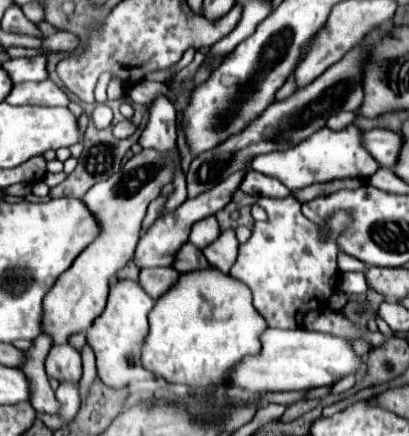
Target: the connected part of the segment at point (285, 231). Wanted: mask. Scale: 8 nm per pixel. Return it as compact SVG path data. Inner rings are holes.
M286 196L282 200L278 198L260 198L258 204L266 210L268 220L266 222L256 222L252 228L252 236L248 238L246 244L240 244L240 252L238 252L238 260L230 270L230 276L242 280L244 284L248 284L248 288L252 290L254 296L254 308L260 312L260 316L266 320L268 328L284 328L284 330L296 330L304 326L304 316L314 310L320 308L322 302L328 302L328 298L336 292L338 286L338 236L342 236L342 232L346 232L346 228L350 226L350 218L352 214L348 210L336 210L330 218L328 224L324 226L326 232L310 222L302 210L300 210L300 202L294 196Z

